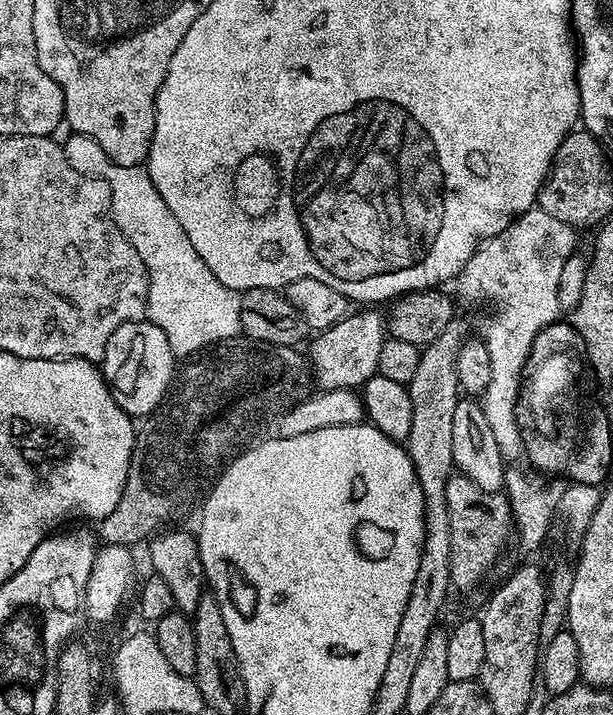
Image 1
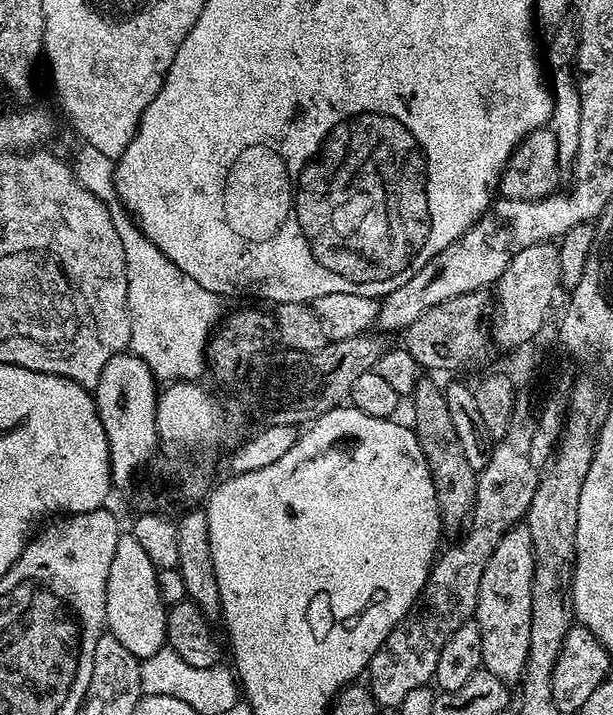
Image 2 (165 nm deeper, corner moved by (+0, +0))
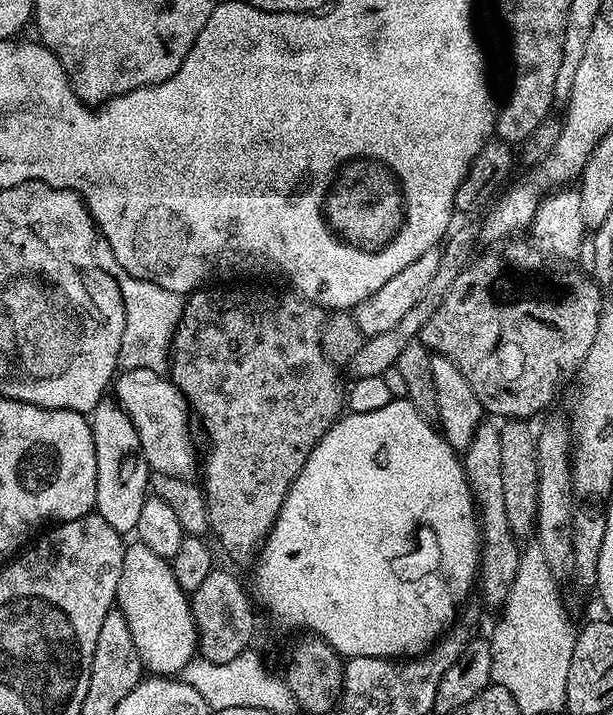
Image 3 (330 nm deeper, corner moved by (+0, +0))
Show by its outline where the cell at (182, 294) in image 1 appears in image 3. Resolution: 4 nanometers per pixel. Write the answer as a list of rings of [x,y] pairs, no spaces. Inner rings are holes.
[[[125,279],[120,284],[126,310],[126,330],[122,334],[122,346],[118,350],[118,365],[121,369],[163,369],[169,363],[172,339],[178,322],[184,313],[185,297],[174,290],[166,290],[152,280]]]

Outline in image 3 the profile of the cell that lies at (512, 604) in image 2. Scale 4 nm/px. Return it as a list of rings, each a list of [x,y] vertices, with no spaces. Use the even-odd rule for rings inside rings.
[[[482,422],[477,426],[474,438],[468,449],[462,453],[464,474],[472,486],[472,495],[478,509],[480,522],[480,571],[478,573],[478,592],[484,595],[488,604],[503,605],[508,590],[514,582],[521,554],[517,537],[510,530],[510,522],[506,522],[506,502],[502,499],[502,446],[498,442],[500,429],[494,423]]]

